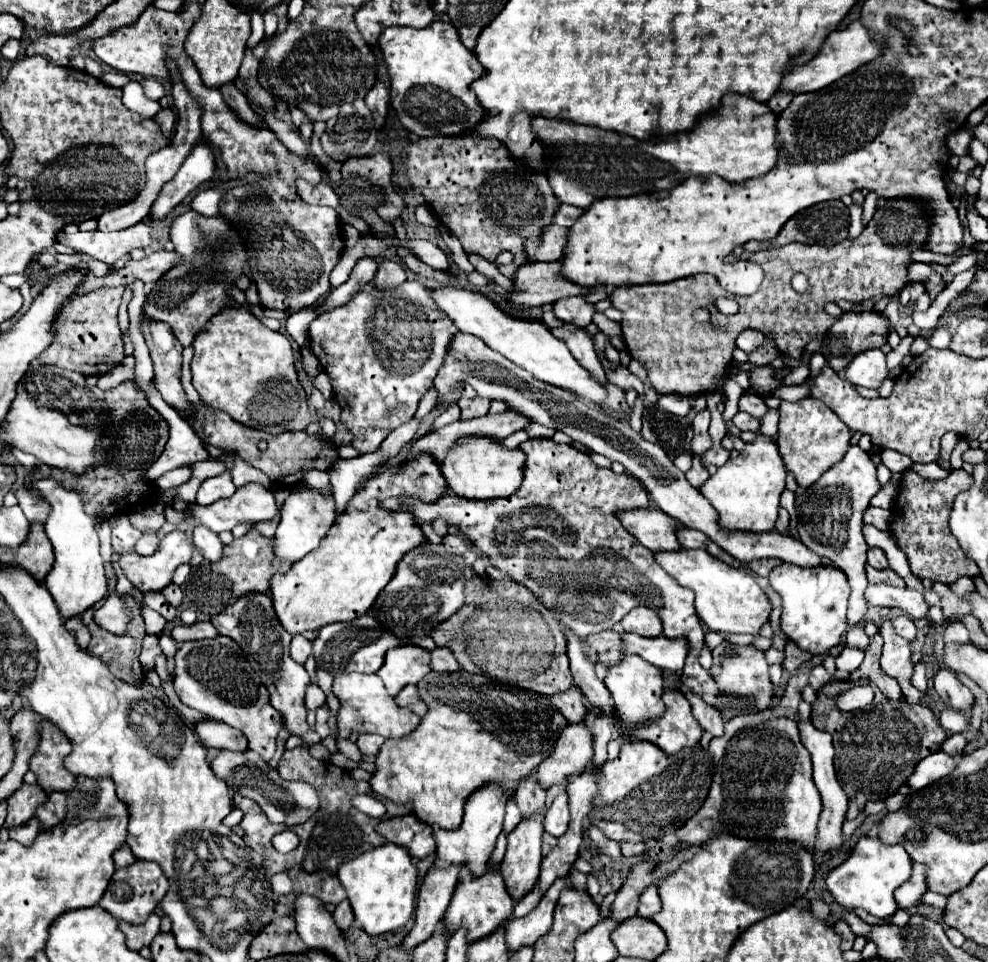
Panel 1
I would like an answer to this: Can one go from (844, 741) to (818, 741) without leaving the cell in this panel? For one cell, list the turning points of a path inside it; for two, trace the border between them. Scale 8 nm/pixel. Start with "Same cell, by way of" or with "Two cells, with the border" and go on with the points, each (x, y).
Two cells, with the border (810, 720), (815, 728), (824, 730), (833, 737), (835, 751), (834, 767), (837, 773), (837, 780), (848, 796), (846, 820)

